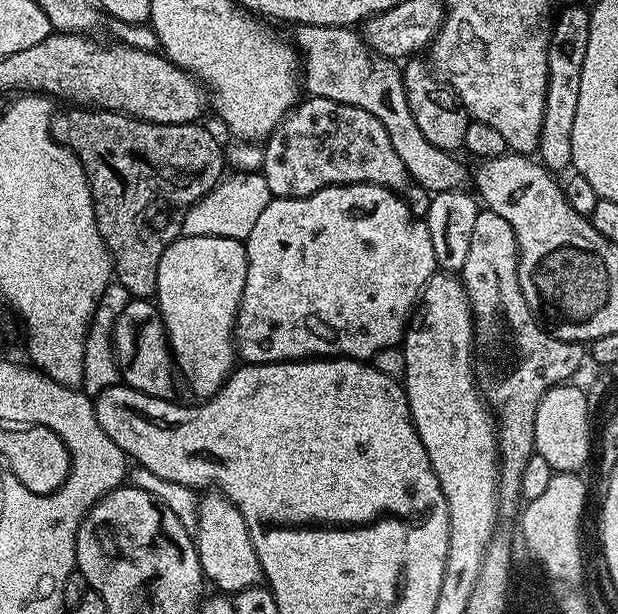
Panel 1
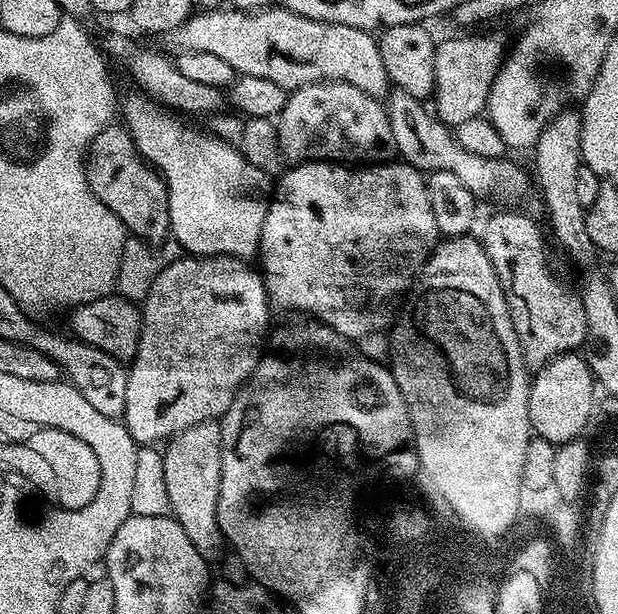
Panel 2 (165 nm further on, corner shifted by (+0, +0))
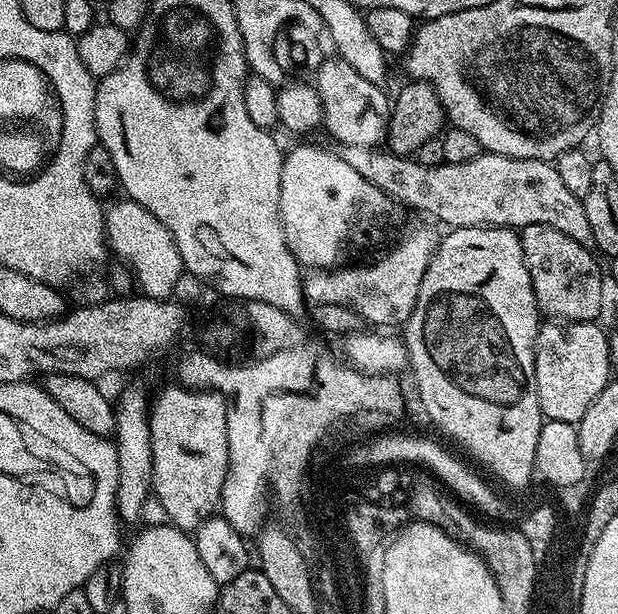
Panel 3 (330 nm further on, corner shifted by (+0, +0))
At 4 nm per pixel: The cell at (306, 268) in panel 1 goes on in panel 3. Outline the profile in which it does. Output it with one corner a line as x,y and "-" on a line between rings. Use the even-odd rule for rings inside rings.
319,143
315,144
300,144
297,148
287,149
284,152
284,165
282,166
282,174
280,175
280,221
282,222
282,234
286,238
286,246
294,254
294,258
305,269
337,269
347,265
349,262
355,261
356,255
359,252
364,252
372,244
372,239
387,226
392,220
392,215
398,209
398,204
395,200
384,193
378,186
374,186
373,182
368,182
366,178
362,178
361,174
349,165
342,162
339,158
334,158
334,155
327,153
321,148

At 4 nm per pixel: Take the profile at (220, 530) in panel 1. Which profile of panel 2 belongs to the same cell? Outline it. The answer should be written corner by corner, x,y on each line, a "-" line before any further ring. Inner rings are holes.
217,421
202,422
177,432
167,441
163,449
166,491
170,498
173,520
186,530
186,538
194,542
204,559
212,562
220,552
222,537
216,511
220,501
220,479
222,478
222,434

